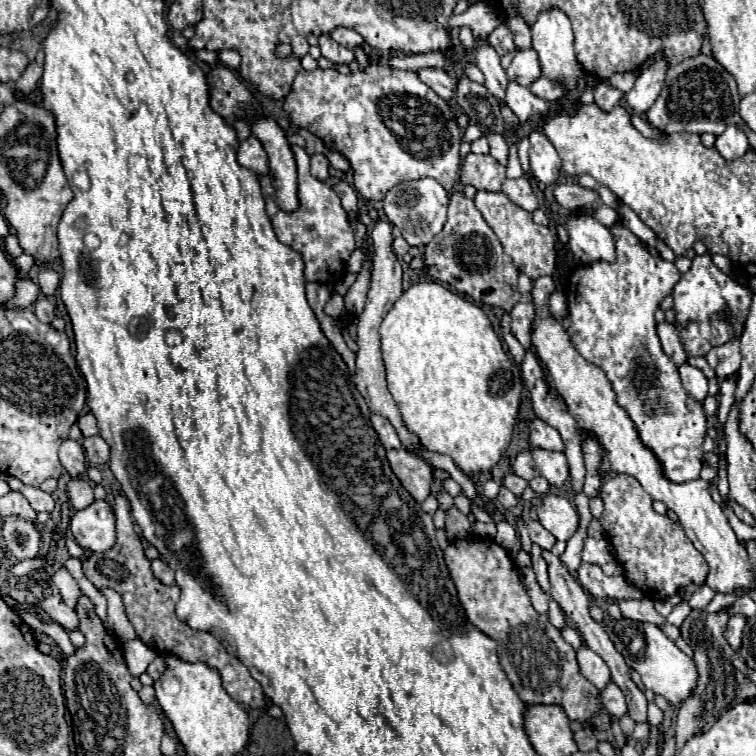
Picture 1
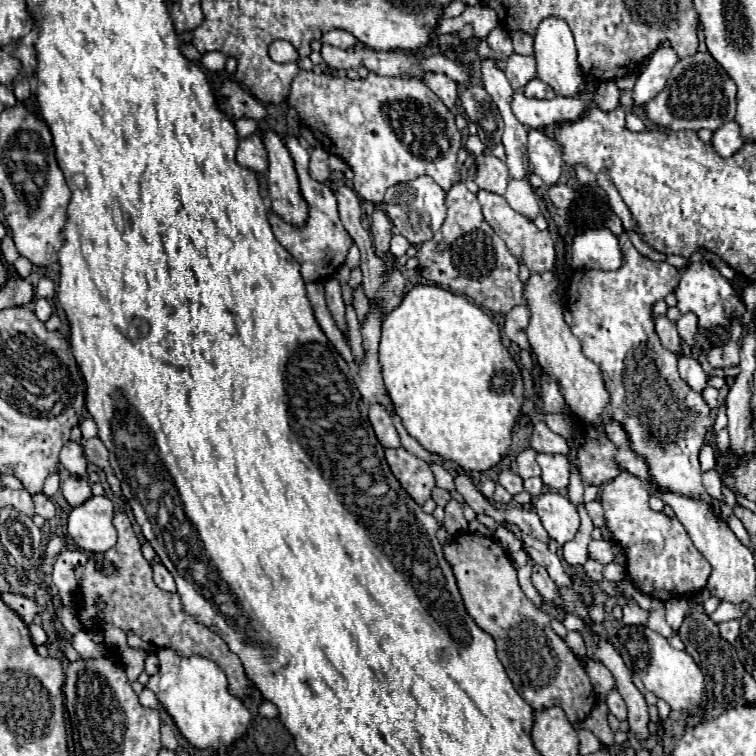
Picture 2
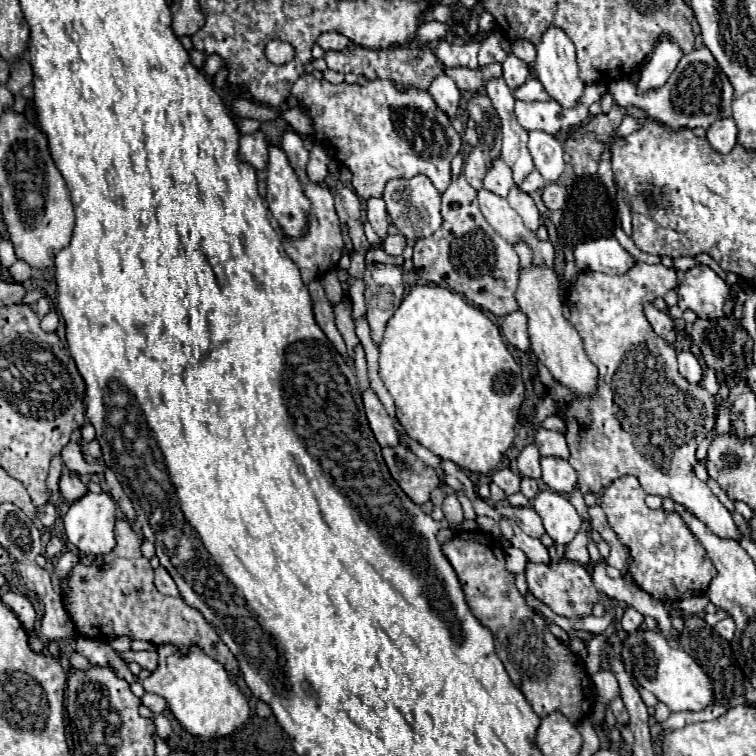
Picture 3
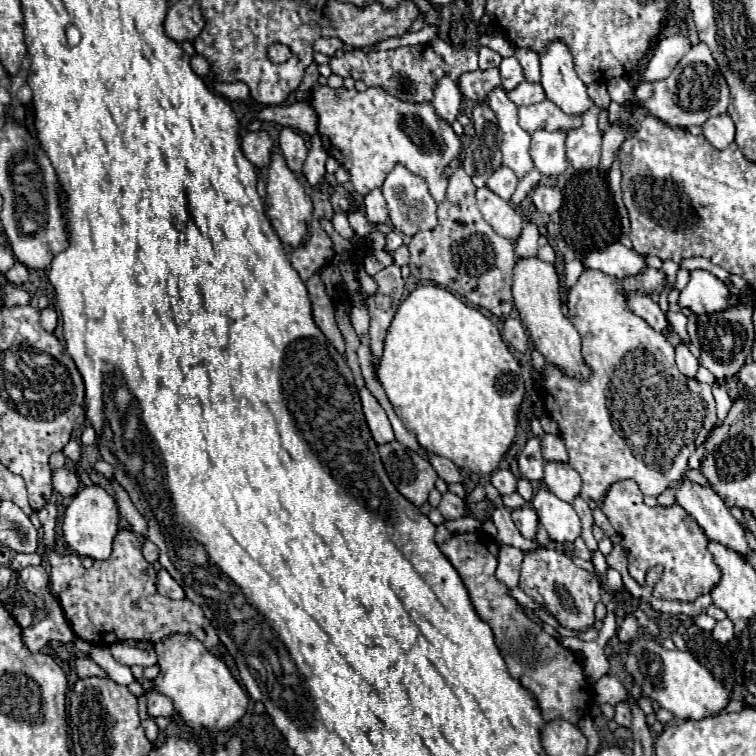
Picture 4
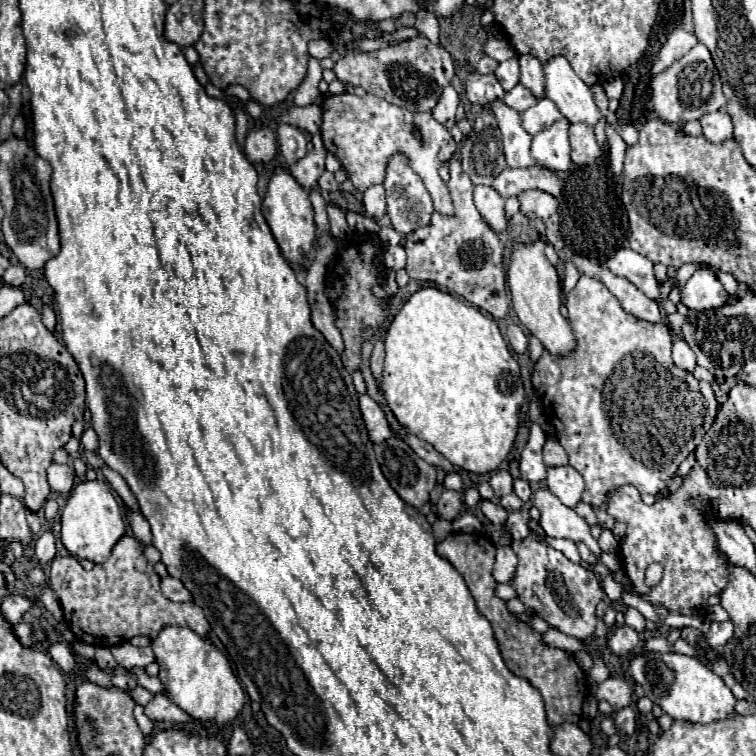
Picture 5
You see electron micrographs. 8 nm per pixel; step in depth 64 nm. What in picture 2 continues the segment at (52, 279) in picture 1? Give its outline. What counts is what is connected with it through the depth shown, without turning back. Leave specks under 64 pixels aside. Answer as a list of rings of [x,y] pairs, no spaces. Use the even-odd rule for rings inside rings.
[[[44,276],[40,280],[40,284],[38,284],[38,288],[36,288],[34,300],[38,300],[38,298],[52,298],[52,296],[54,296],[54,282],[48,276]]]

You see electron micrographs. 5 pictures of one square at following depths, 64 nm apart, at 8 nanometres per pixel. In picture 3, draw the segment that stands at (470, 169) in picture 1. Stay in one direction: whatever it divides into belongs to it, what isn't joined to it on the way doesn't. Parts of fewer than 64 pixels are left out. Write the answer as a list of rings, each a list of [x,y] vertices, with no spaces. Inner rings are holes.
[[[492,160],[492,166],[490,170],[486,172],[486,176],[482,178],[482,186],[498,196],[508,196],[508,190],[514,186],[514,180],[512,180],[512,170],[500,160]]]

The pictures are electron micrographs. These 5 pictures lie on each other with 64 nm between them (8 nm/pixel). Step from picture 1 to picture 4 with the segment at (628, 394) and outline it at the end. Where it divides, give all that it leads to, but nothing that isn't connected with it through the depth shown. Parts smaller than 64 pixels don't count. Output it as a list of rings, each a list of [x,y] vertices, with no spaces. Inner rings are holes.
[[[644,268],[640,274],[626,276],[623,279],[604,276],[604,272],[600,270],[584,270],[578,282],[568,290],[566,306],[570,310],[570,322],[582,336],[582,352],[586,364],[592,368],[592,376],[580,382],[548,366],[540,378],[540,384],[546,390],[546,412],[550,418],[558,422],[560,436],[564,438],[564,444],[570,454],[568,464],[582,476],[580,496],[584,500],[592,498],[600,502],[604,498],[604,492],[608,492],[608,488],[616,480],[626,478],[636,480],[642,494],[646,496],[660,496],[666,488],[674,488],[676,504],[680,504],[698,522],[698,526],[706,532],[710,540],[728,544],[728,548],[732,548],[734,552],[748,556],[750,546],[746,542],[744,530],[740,522],[728,512],[724,500],[710,486],[700,486],[692,480],[686,480],[688,458],[696,450],[698,436],[706,438],[710,430],[716,426],[716,406],[712,388],[678,372],[674,362],[674,346],[668,342],[664,334],[650,328],[646,320],[642,320],[628,308],[628,300],[620,292],[620,283],[633,283],[633,291],[650,296],[660,294],[667,282],[664,270],[656,268]]]

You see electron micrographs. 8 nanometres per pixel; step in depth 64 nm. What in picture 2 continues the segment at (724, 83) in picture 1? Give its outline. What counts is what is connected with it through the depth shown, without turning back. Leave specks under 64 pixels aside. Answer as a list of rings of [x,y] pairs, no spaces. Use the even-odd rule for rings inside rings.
[[[698,52],[676,62],[666,88],[644,106],[648,120],[666,130],[718,130],[736,114],[736,84],[724,68],[710,56]]]

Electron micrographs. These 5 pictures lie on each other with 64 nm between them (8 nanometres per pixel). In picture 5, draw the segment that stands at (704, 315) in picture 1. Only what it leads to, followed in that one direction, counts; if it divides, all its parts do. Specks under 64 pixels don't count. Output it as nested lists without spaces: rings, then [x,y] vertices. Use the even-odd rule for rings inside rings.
[[[698,268],[692,274],[688,284],[682,288],[680,296],[682,296],[680,302],[696,312],[720,308],[728,300],[728,292],[724,290],[724,286],[716,278],[716,274],[712,274],[706,268]]]

